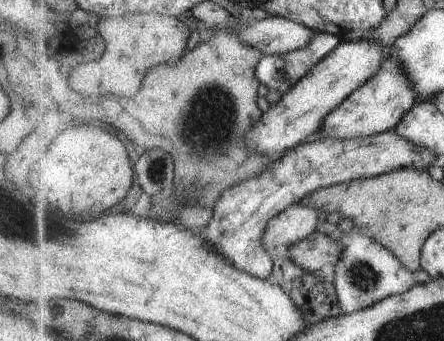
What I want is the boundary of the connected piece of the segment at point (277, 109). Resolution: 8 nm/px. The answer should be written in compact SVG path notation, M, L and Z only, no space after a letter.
M343 41L325 60L316 66L283 100L265 113L248 134L248 147L255 154L279 159L303 143L318 138L326 125L326 118L370 81L383 68L390 51L377 41Z

